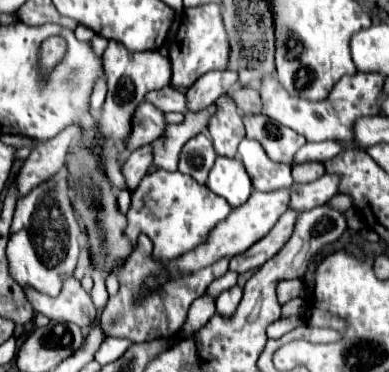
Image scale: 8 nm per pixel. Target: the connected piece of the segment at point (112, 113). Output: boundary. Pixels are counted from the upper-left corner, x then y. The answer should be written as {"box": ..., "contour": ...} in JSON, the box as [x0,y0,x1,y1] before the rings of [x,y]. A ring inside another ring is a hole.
{"box":[99,40,171,152],"contour":[[[111,40],[103,52],[103,68],[107,72],[107,100],[99,116],[99,132],[107,136],[119,150],[125,152],[125,140],[131,132],[131,116],[135,108],[143,102],[143,96],[149,90],[157,90],[171,84],[171,62],[161,52],[129,52],[119,42]]]}

